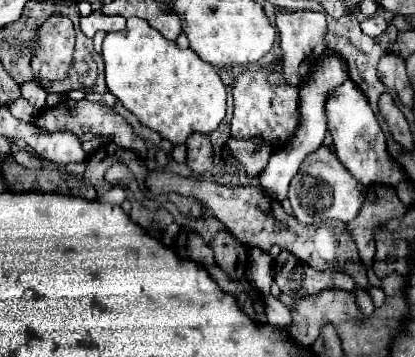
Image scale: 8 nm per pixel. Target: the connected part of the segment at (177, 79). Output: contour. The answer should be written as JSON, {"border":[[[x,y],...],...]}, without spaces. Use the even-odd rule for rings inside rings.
{"border":[[[129,18],[125,30],[105,36],[101,54],[105,60],[105,76],[109,92],[115,94],[123,102],[123,106],[139,118],[143,126],[149,126],[151,130],[159,132],[173,144],[185,144],[193,132],[209,134],[225,118],[227,90],[215,68],[209,66],[209,62],[197,58],[193,50],[181,50],[177,42],[163,38],[157,30],[149,26],[149,22],[141,18]]]}

